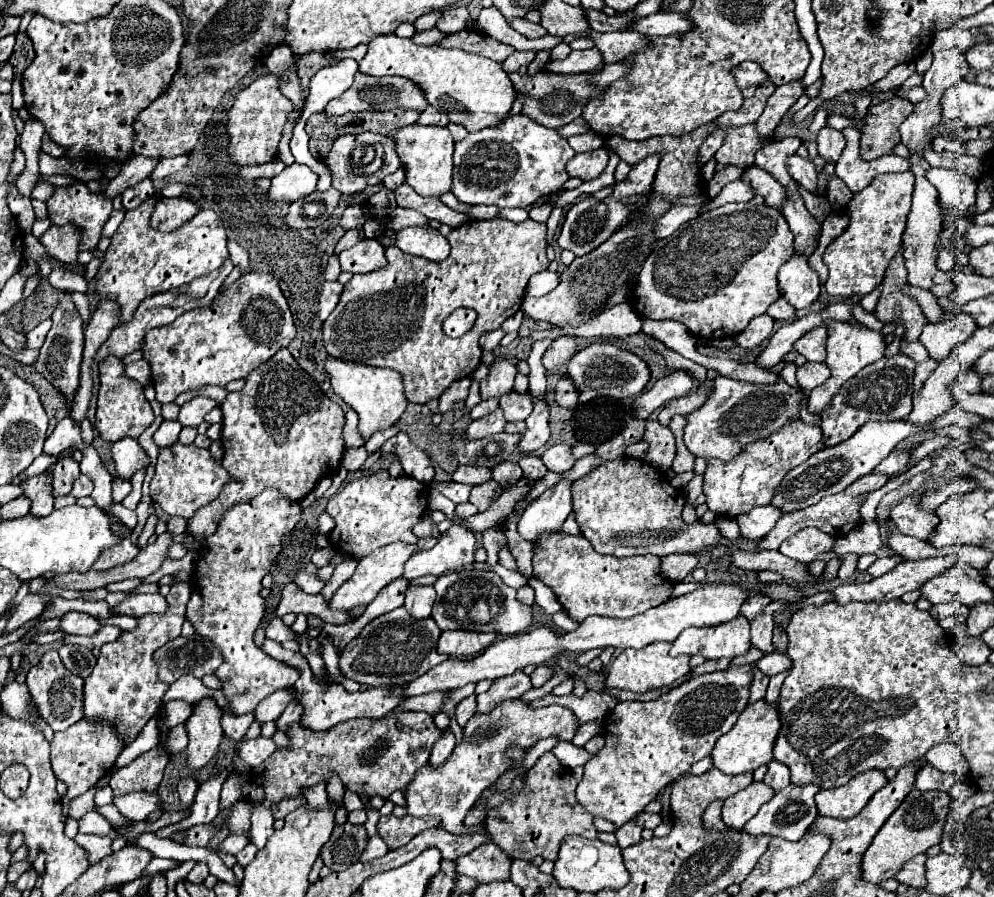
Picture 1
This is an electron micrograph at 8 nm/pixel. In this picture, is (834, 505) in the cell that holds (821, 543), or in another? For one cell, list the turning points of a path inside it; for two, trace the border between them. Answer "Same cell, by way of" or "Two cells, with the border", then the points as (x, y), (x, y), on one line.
Two cells, with the border (778, 550), (788, 537), (810, 527), (816, 527), (816, 529), (828, 535), (833, 535), (835, 538)

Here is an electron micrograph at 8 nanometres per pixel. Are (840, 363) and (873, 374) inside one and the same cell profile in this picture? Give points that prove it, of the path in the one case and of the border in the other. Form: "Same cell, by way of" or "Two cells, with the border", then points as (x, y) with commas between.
Two cells, with the border (815, 415), (829, 406), (834, 395), (841, 391), (842, 385), (846, 381), (853, 379), (864, 367), (874, 364), (878, 359), (885, 357)

